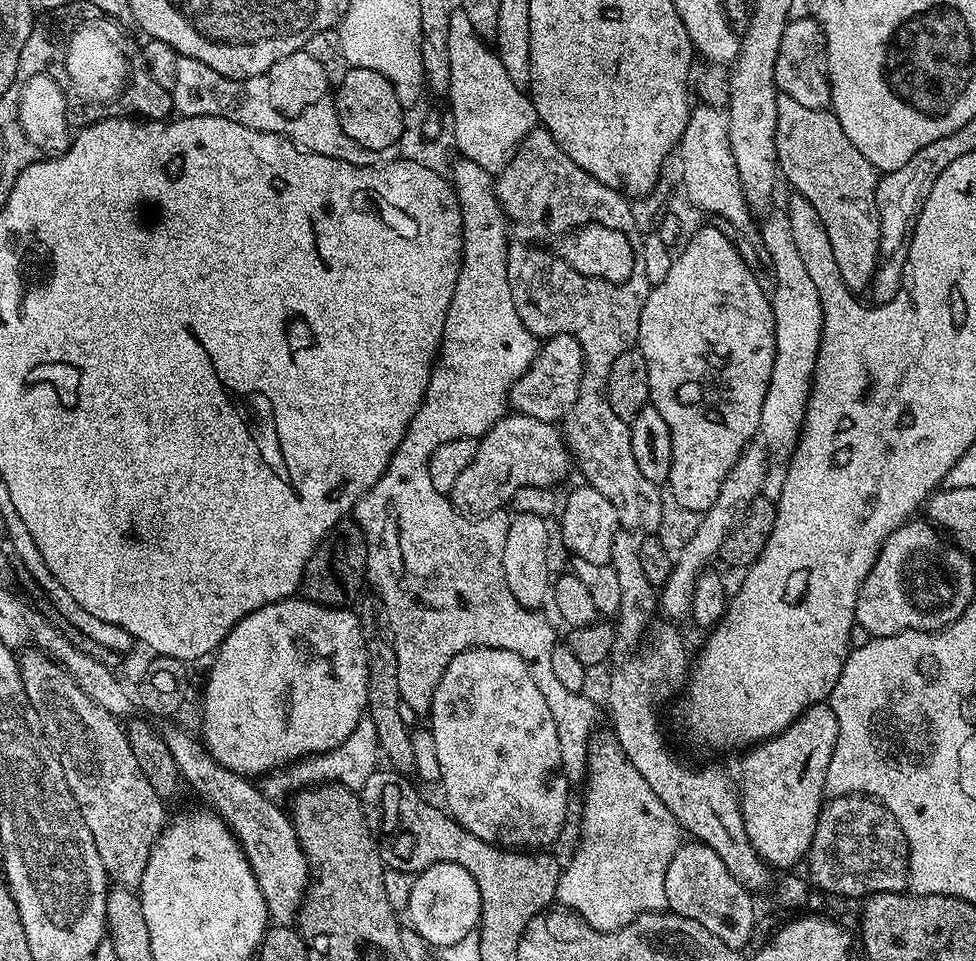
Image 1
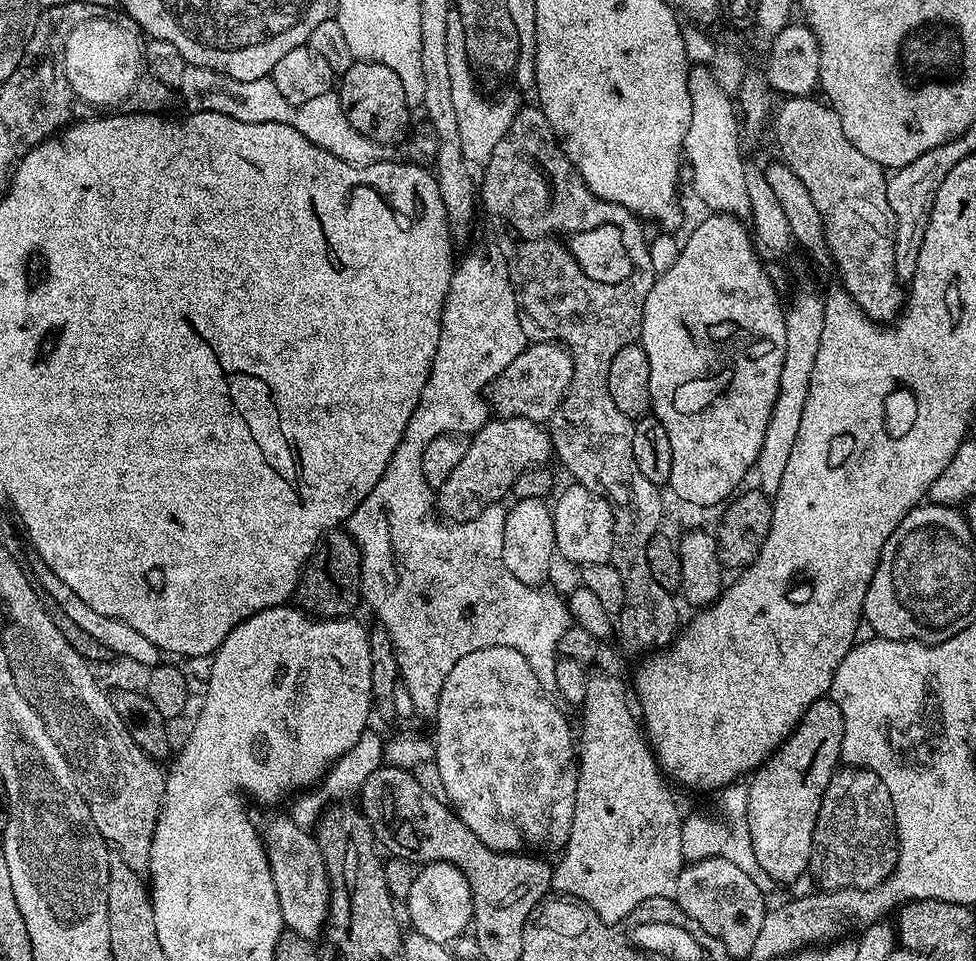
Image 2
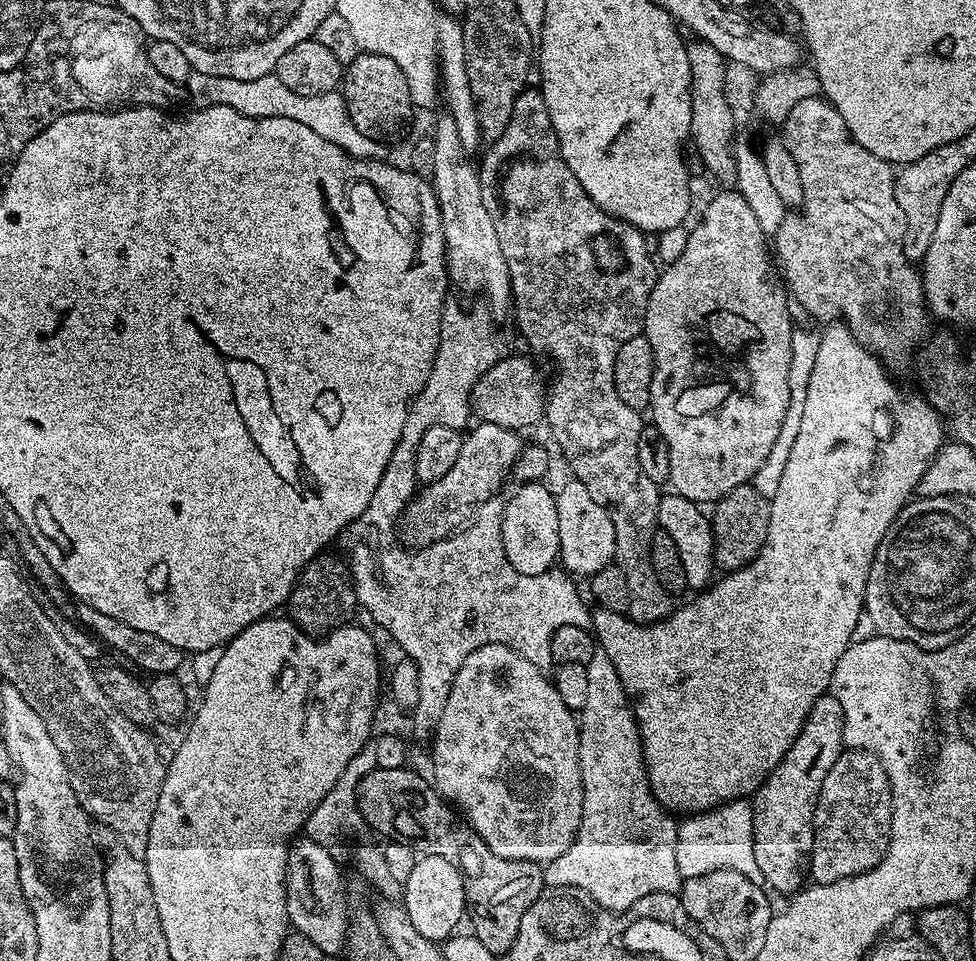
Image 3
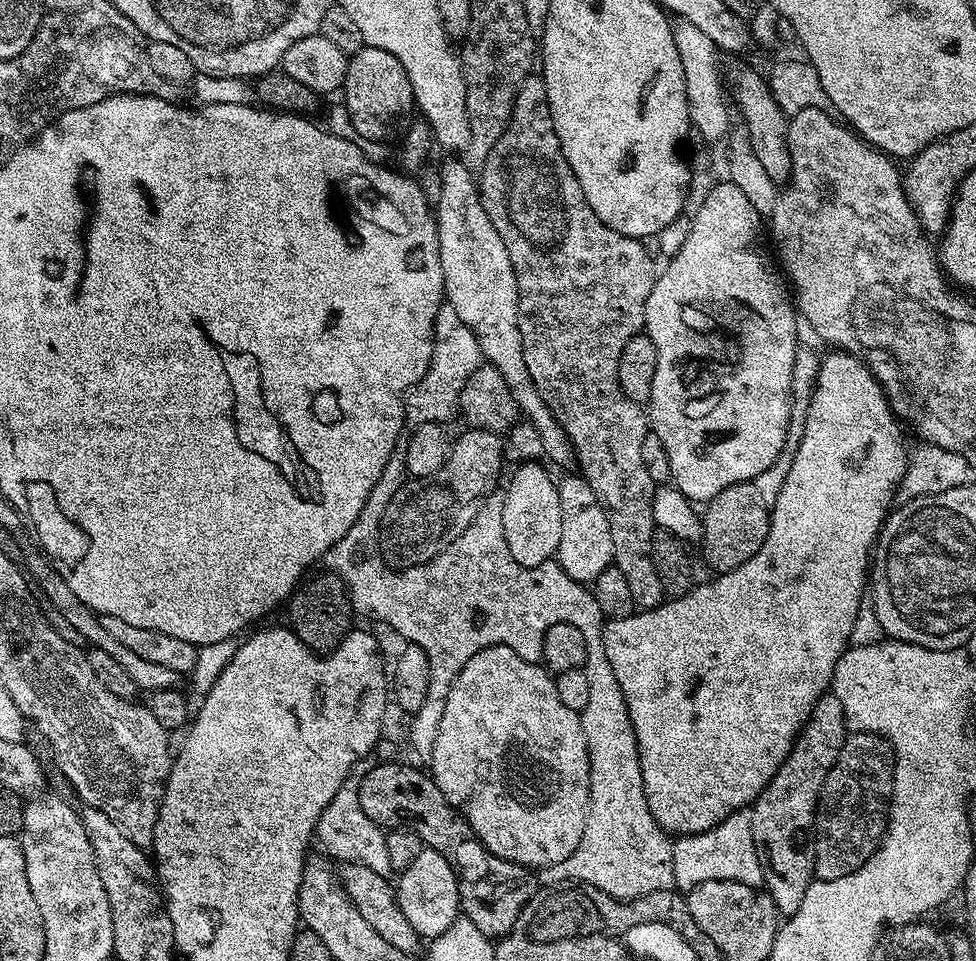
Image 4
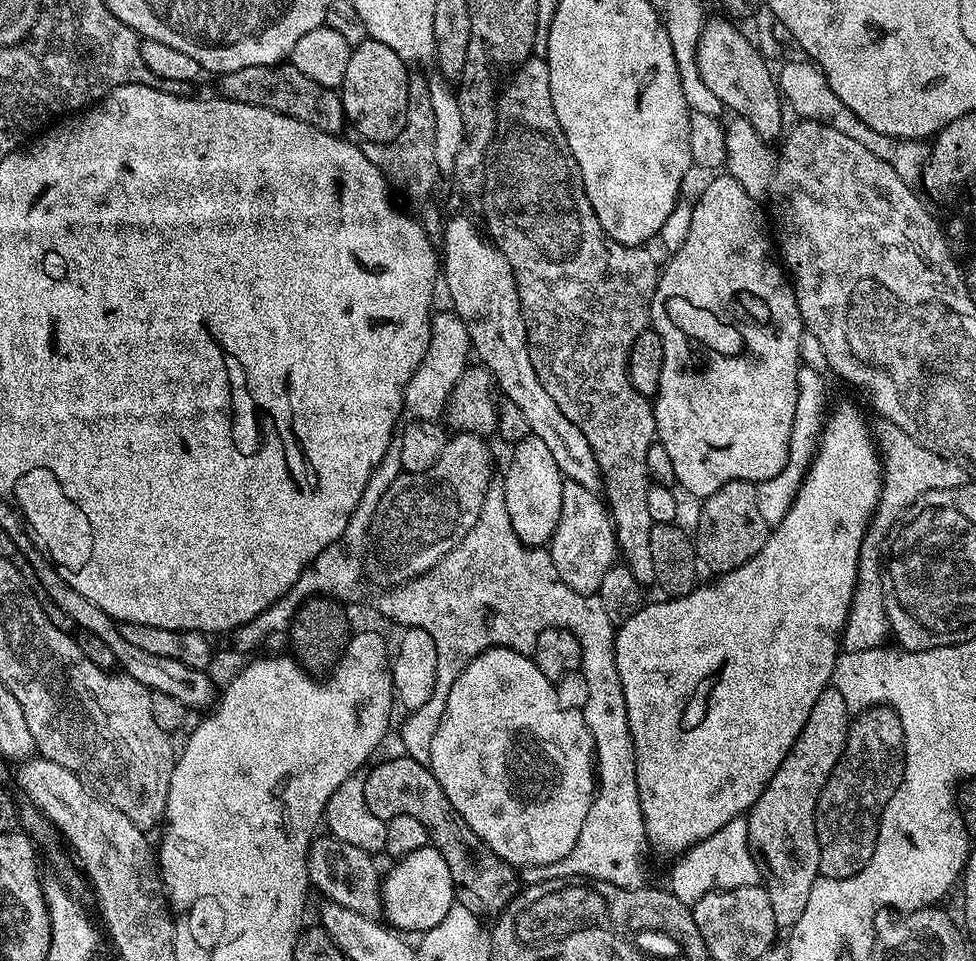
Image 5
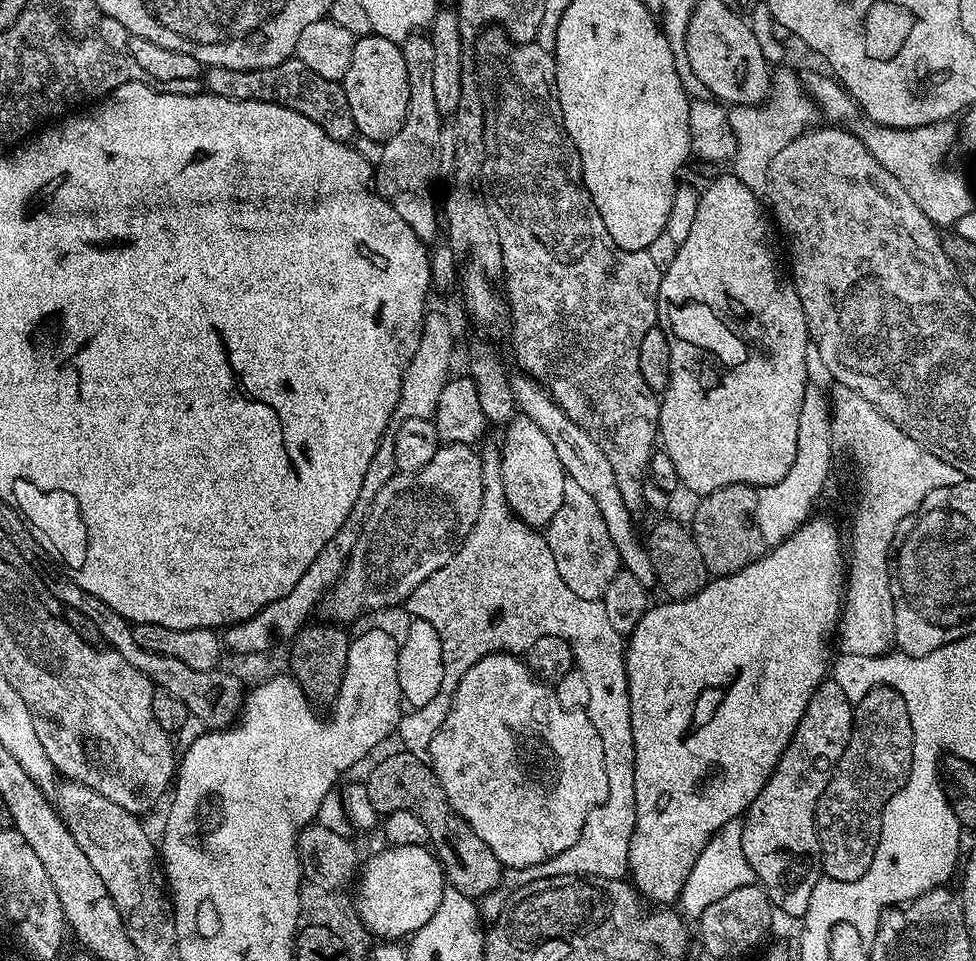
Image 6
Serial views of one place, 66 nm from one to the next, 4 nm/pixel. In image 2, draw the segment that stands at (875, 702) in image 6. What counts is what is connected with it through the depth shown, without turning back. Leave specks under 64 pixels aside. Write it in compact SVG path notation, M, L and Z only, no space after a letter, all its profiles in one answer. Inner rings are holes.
M867 770L837 771L826 786L826 794L822 794L822 806L816 815L808 863L810 876L813 876L828 892L840 892L843 888L865 890L877 888L895 870L899 853L900 849L896 842L894 802L882 778Z

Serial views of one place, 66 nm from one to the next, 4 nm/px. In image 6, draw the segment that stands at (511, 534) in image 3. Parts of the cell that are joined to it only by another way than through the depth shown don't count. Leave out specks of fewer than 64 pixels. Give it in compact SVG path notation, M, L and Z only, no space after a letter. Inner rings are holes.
M523 414L509 421L504 432L504 445L500 448L500 473L498 479L504 488L504 497L512 512L522 522L537 530L543 529L558 514L564 493L564 467L554 454L554 442L530 422Z

